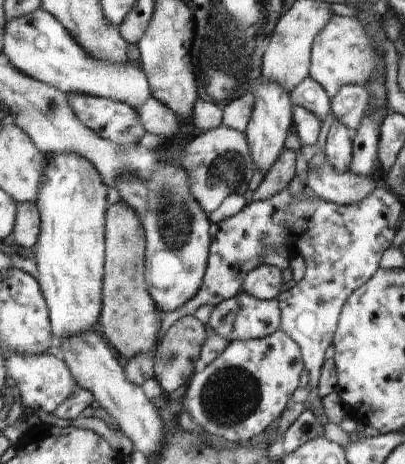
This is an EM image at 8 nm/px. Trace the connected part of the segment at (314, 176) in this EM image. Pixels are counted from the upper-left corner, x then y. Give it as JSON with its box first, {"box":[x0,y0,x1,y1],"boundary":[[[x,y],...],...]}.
{"box":[307,159,380,205],"boundary":[[[326,159],[321,168],[308,169],[308,173],[307,186],[313,194],[323,201],[339,205],[361,203],[380,184],[378,180],[365,175],[355,175],[351,172],[335,173]]]}

